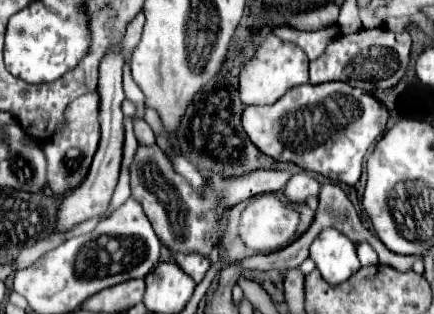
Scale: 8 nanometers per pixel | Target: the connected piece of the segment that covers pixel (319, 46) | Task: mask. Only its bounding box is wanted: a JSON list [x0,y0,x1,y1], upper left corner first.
[273,23,341,61]

